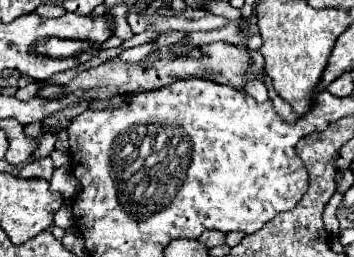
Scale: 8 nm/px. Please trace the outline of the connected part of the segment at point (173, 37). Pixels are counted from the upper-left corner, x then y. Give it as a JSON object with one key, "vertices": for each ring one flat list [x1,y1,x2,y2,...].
{"vertices":[[173,30,167,33,161,33,155,44,158,49,166,49,167,47,185,39,189,33,181,33,181,31]]}

